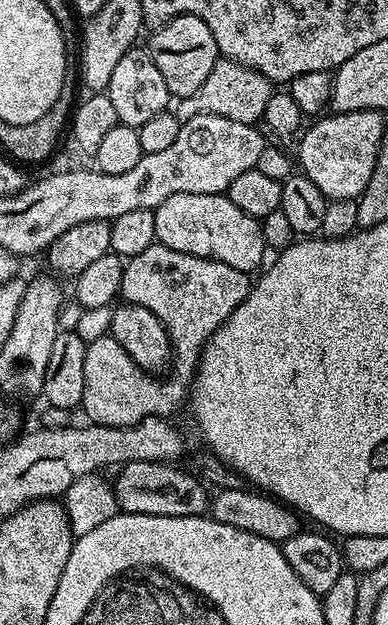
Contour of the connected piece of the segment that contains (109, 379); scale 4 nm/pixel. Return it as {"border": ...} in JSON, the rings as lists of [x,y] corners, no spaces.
{"border":[[[157,242],[148,246],[148,250],[143,250],[141,254],[129,257],[122,269],[121,299],[127,304],[144,306],[152,310],[156,318],[160,318],[170,339],[173,371],[169,373],[170,381],[167,384],[161,384],[163,382],[161,379],[151,376],[149,372],[136,366],[136,362],[128,358],[124,346],[120,346],[120,342],[116,342],[113,336],[103,334],[96,337],[94,341],[91,339],[86,345],[84,354],[84,398],[80,405],[81,411],[86,411],[85,419],[89,423],[100,426],[124,428],[139,424],[141,420],[149,416],[173,417],[173,412],[181,404],[183,407],[187,403],[188,389],[195,372],[198,371],[198,359],[202,357],[203,348],[212,338],[212,334],[216,334],[216,330],[230,317],[232,310],[236,310],[236,306],[240,306],[244,298],[248,298],[251,287],[252,276],[249,272],[241,272],[232,266],[224,266],[224,262],[219,260],[184,254],[180,250],[172,250]]]}

